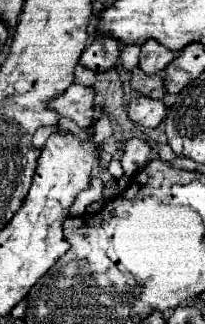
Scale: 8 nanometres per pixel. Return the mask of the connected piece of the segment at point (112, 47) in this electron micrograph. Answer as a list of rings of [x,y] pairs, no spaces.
[[[94,37],[88,49],[80,57],[80,65],[92,71],[110,71],[120,57],[118,43],[108,37]]]

